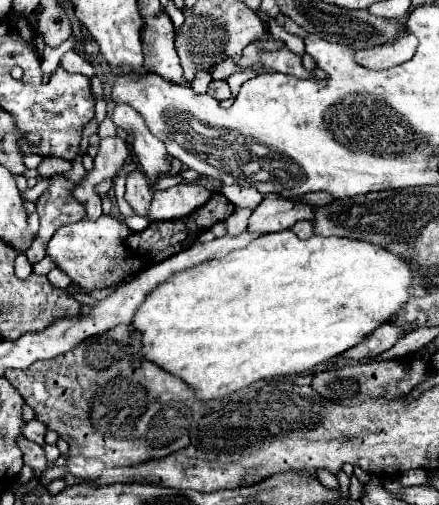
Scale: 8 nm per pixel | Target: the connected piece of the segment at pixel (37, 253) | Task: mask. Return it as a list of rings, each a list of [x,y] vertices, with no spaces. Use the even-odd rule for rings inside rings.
[[[54,175],[50,179],[50,187],[36,201],[40,231],[34,237],[32,247],[26,251],[30,263],[38,263],[46,257],[46,245],[62,225],[82,221],[86,217],[86,209],[82,209],[82,205],[70,197],[70,189],[74,189],[72,181],[68,181],[64,175]]]

